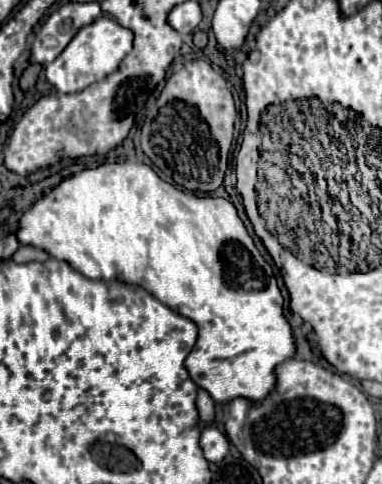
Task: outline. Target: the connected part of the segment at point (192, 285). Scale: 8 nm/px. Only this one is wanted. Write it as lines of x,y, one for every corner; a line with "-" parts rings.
127,161
127,163
103,163
95,169
85,169
79,175
73,175
73,177
61,181
39,203
35,203
27,213
23,213
23,217
19,221
19,229
17,229
17,239
19,239
21,245
39,247
39,249
47,251
51,257
57,257
59,261
69,261
69,265
73,265
73,269
77,269
81,275
85,275
89,279
123,281
123,283
139,285
145,291
153,293
153,297
157,297
163,305
167,305
175,313
191,319
199,327
199,337
197,337
197,343
195,343
193,351
185,359
185,367
187,367
187,371
191,371
189,375
195,381
195,385
205,389
213,397
215,403
229,405
237,397
243,397
243,399
249,399
249,401
263,401
275,389
275,383
277,383
275,369
277,369
277,365
285,363
287,359
293,359
295,353
297,353
291,323
283,315
283,295
279,291
275,273
273,273
271,265
263,259
259,249
255,247
251,235
247,233
243,221
237,215
237,209
233,207
233,203
227,201
227,199
221,199
221,197
217,197
217,199
195,197
191,193
175,189
173,185
165,183
151,167
147,167
143,163
131,163
131,161

